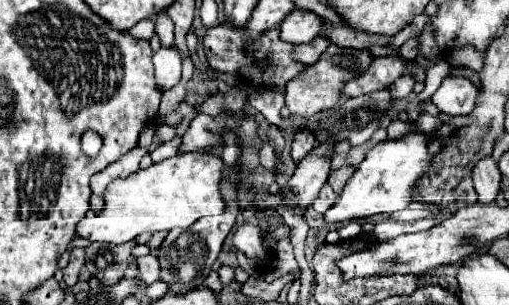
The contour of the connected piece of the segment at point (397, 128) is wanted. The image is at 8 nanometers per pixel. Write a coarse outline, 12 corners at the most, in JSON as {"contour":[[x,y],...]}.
{"contour":[[394,120],[388,128],[388,138],[400,138],[414,124]]}

